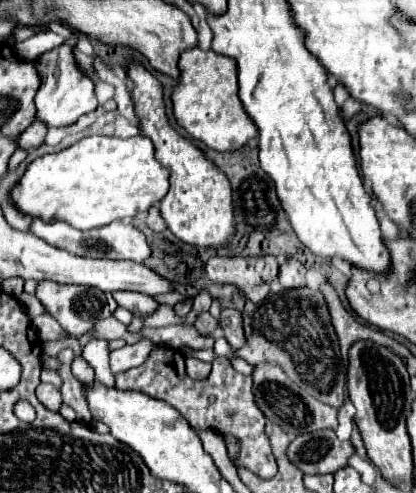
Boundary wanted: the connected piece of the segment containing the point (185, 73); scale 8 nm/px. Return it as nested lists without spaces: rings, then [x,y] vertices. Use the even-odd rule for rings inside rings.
[[[193,47],[193,49],[187,49],[187,51],[181,53],[177,67],[179,67],[179,83],[175,85],[175,89],[171,93],[173,115],[175,115],[177,123],[193,139],[203,141],[207,147],[211,147],[215,151],[235,151],[257,135],[257,127],[255,127],[253,119],[245,113],[245,109],[241,105],[241,99],[237,95],[237,67],[235,67],[235,61],[231,57],[219,55],[211,49],[204,51],[199,47]]]

